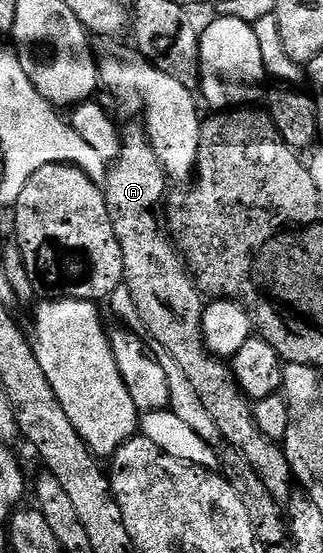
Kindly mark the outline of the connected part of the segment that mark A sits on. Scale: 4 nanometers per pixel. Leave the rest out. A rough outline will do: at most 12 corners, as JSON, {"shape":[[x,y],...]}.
{"shape":[[142,130],[105,198],[123,283],[228,447],[292,498],[282,446],[203,339],[205,296],[159,206],[169,180]]}

